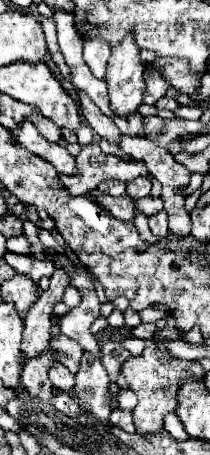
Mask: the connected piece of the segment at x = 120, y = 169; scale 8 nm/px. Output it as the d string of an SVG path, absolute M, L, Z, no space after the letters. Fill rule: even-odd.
M97 144L83 146L83 150L79 152L79 156L75 160L77 160L77 172L73 176L67 176L67 174L59 176L61 184L73 196L95 190L97 184L103 180L117 178L121 182L129 182L137 176L149 174L143 162L135 162L135 160L123 162L121 158L117 158L113 154L103 154Z

